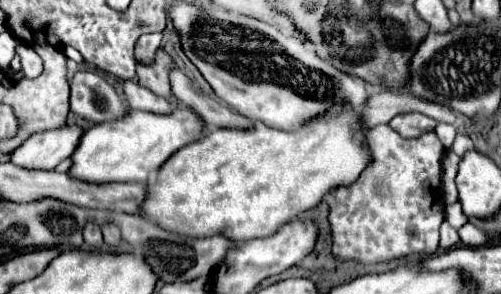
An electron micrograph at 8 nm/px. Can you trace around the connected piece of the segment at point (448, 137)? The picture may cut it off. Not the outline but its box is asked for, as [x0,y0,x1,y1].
[436,123,456,151]

